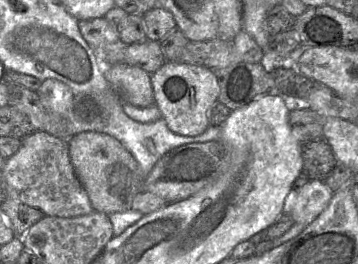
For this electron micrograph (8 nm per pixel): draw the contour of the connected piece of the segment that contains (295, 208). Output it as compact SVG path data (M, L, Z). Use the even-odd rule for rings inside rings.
M311 179L301 188L291 190L283 213L289 215L294 223L306 227L325 210L332 196L333 192L325 181Z

